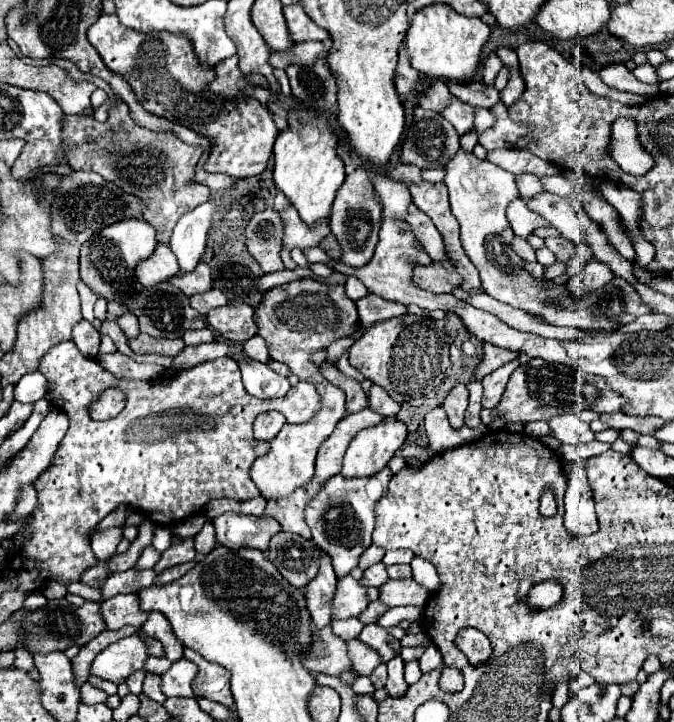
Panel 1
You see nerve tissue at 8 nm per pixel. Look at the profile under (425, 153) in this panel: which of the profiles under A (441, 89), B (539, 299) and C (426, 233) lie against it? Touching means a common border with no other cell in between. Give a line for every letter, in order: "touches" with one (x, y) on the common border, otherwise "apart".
A: touches (429, 109)
B: touches (451, 159)
C: apart

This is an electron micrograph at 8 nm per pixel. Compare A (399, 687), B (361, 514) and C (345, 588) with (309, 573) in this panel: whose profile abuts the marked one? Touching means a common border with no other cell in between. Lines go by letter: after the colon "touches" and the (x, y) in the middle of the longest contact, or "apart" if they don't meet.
A: apart
B: touches (317, 545)
C: apart

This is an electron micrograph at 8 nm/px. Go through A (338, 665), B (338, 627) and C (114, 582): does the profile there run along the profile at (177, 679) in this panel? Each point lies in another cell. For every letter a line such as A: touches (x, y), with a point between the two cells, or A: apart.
A: apart
B: apart
C: apart

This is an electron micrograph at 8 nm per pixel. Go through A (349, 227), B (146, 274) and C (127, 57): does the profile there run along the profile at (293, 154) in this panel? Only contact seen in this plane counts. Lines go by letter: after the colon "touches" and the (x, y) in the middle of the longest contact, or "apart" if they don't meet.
A: touches (335, 197)
B: apart
C: touches (274, 142)

